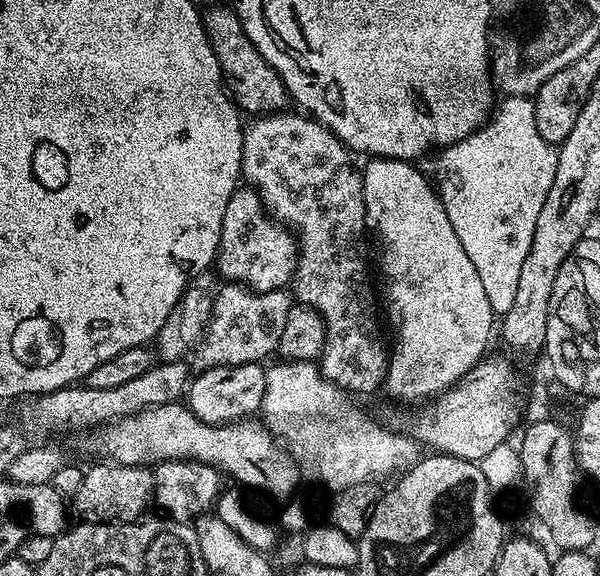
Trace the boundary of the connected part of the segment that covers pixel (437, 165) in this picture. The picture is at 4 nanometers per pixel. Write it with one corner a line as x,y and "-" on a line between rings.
506,97
503,105
493,110
492,116
481,129
477,129
472,135
468,135
463,141
457,141
454,145
445,146
442,153
434,161
434,173
436,178
436,192
442,198
444,211
448,211
448,220
452,222
452,228
456,230
456,236
468,251
468,259
472,259
472,267
476,267
476,275
480,275
480,283
488,295
488,303
496,315
505,315
516,300
516,283
520,280
520,267
524,267
524,259
528,259
528,251
534,242
536,231
536,219
540,219
540,211
544,207
544,199
548,199
548,191
552,187
552,179
556,175
556,163
558,162
558,151
553,145
549,145
540,135
536,127
536,115
534,114
534,103
529,97

